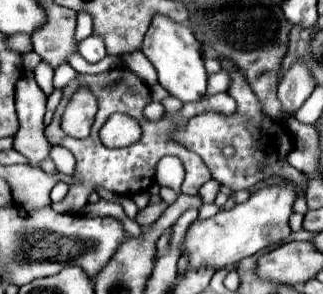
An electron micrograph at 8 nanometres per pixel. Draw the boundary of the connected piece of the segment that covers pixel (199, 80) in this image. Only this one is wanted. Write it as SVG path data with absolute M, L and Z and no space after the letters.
M153 16L149 30L143 38L141 52L149 58L159 74L159 84L181 102L197 102L207 92L207 72L203 66L201 44L195 40L187 24L179 24L167 16Z

